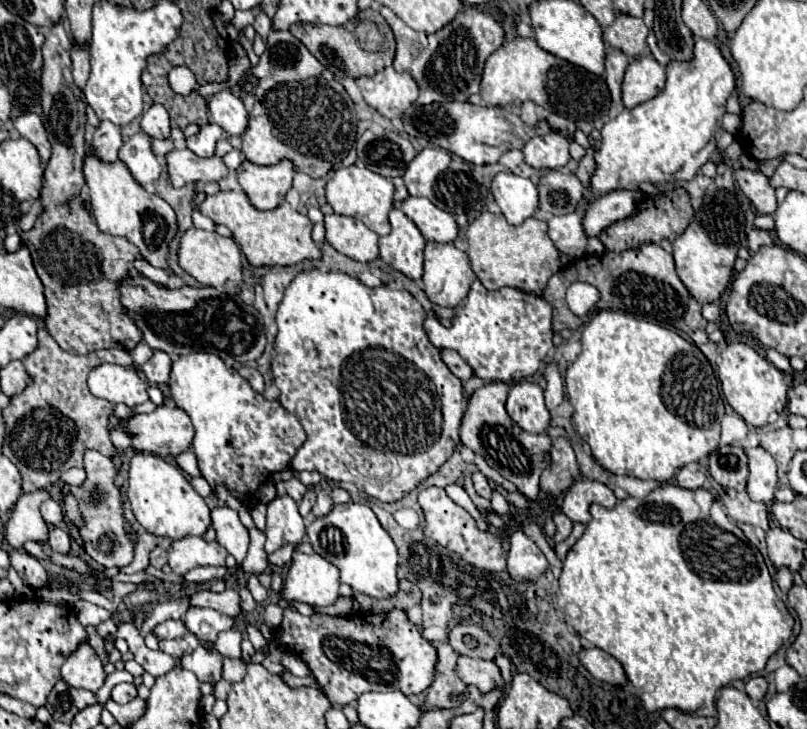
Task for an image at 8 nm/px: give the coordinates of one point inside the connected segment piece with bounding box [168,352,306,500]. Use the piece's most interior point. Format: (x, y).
(241, 439)

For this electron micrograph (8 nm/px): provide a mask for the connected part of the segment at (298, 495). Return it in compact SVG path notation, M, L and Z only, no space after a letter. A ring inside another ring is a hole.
M294 474L290 480L280 480L280 482L276 482L276 492L282 496L282 494L288 494L288 496L292 496L296 502L300 502L302 500L302 496L306 494L306 486L298 480L298 476Z

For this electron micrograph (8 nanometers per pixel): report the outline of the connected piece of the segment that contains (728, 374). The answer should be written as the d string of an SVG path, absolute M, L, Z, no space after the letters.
M744 342L728 344L722 350L718 379L725 400L746 420L746 424L754 428L766 426L768 416L774 412L782 412L788 404L788 386L784 382L784 374L776 366L772 366L760 352L756 352L756 348Z

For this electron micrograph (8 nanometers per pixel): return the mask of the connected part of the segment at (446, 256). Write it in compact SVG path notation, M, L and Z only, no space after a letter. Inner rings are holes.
M426 242L422 284L424 284L424 292L426 292L426 296L428 296L430 302L434 302L438 306L456 308L468 296L472 280L474 280L474 272L470 268L470 260L468 260L466 252L458 250L454 244Z

